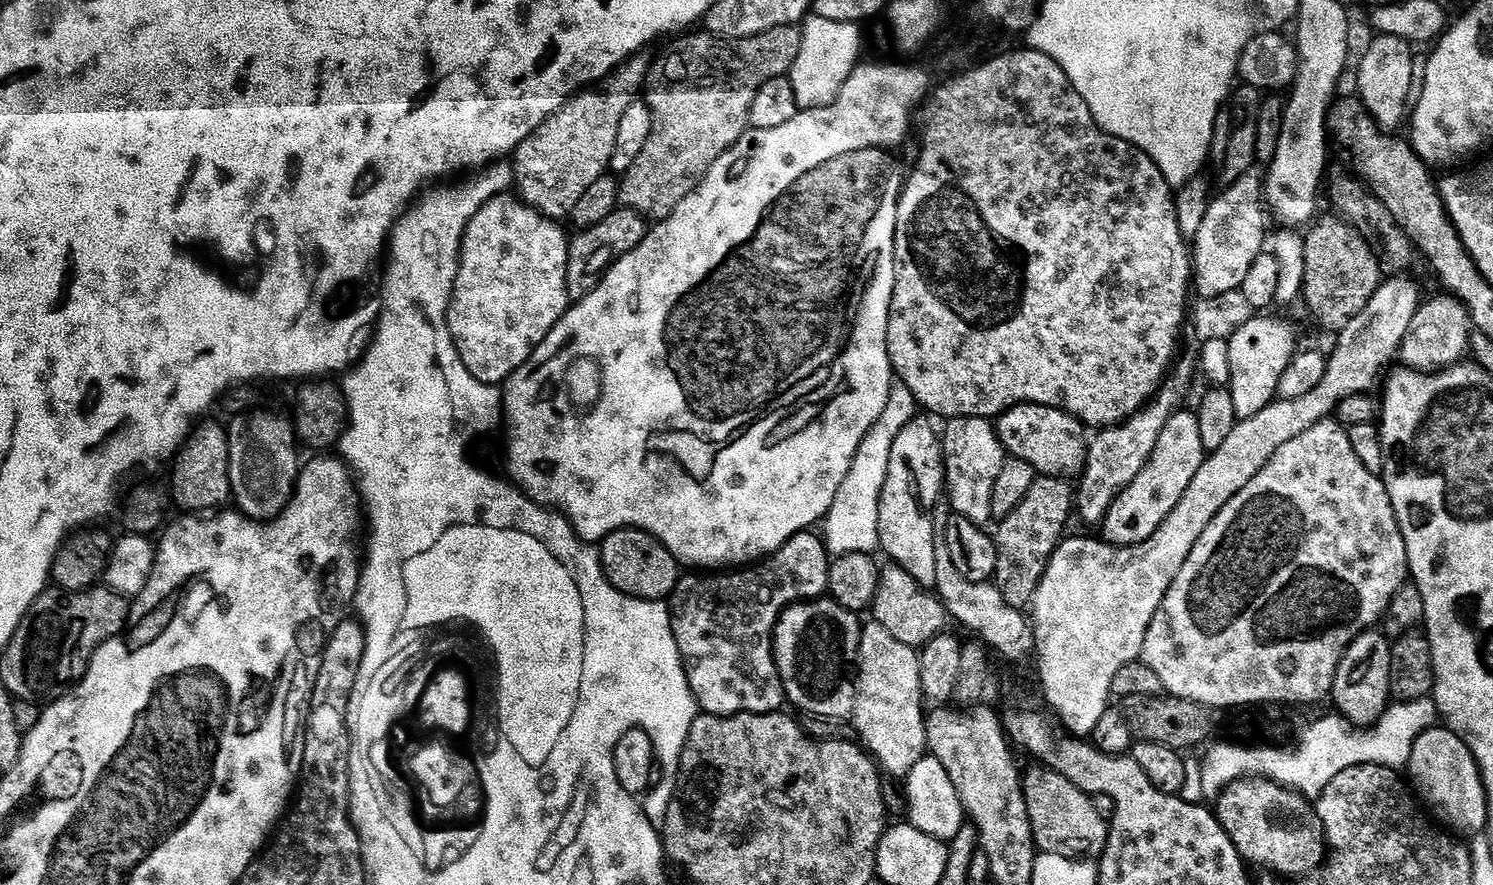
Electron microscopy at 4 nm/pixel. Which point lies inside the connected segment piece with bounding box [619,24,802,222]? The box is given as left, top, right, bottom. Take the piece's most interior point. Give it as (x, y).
(701, 95)

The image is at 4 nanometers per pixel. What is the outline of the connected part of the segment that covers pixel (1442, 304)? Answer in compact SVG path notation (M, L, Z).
M1451 294L1436 296L1432 301L1421 303L1419 310L1414 314L1414 322L1410 322L1410 330L1406 330L1406 338L1400 344L1399 359L1404 359L1405 367L1418 370L1434 370L1459 363L1470 348L1470 337L1474 331L1472 319L1468 317L1466 306L1461 300Z

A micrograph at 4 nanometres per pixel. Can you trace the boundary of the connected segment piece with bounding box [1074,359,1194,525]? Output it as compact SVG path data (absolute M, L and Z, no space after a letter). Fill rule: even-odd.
M1181 359L1179 361L1179 363L1177 363L1175 365L1175 367L1173 367L1171 369L1170 375L1167 377L1167 379L1165 379L1160 391L1156 393L1156 395L1155 395L1154 399L1151 401L1151 403L1149 403L1147 406L1141 408L1140 411L1136 413L1136 415L1131 416L1129 418L1129 420L1125 420L1124 423L1117 424L1113 427L1103 429L1103 431L1101 431L1099 433L1099 435L1097 435L1097 436L1100 436L1100 437L1098 437L1097 440L1093 439L1091 441L1091 443L1089 443L1089 446L1088 446L1088 461L1084 464L1083 473L1079 477L1079 480L1078 480L1078 483L1080 483L1080 488L1079 488L1079 484L1078 484L1078 491L1075 493L1075 496L1074 496L1074 504L1075 504L1075 507L1078 509L1078 516L1081 516L1081 518L1084 519L1086 523L1096 524L1096 525L1099 525L1101 523L1101 520L1108 513L1109 506L1113 503L1113 501L1115 501L1117 499L1117 497L1120 496L1120 491L1122 491L1124 488L1128 488L1130 482L1132 482L1134 480L1134 478L1136 478L1138 476L1138 474L1141 472L1141 470L1143 470L1145 465L1148 464L1148 459L1149 459L1149 457L1152 456L1152 454L1154 452L1154 446L1156 446L1158 444L1158 438L1162 434L1162 430L1166 426L1166 422L1170 422L1170 418L1172 417L1172 415L1175 414L1175 412L1181 411L1181 408L1182 408L1183 404L1180 404L1180 403L1182 403L1183 400L1187 398L1187 396L1188 396L1188 387L1190 387L1191 384L1192 384L1192 366L1193 366L1193 370L1194 370L1193 361L1192 361L1192 364L1191 364L1191 362L1188 361L1188 360L1184 360L1184 361L1182 361L1182 360L1183 359Z

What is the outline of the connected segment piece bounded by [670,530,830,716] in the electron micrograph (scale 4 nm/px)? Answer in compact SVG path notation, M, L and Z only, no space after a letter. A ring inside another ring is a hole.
M805 530L791 536L771 556L755 566L744 566L739 570L724 570L721 576L712 574L681 575L676 589L670 597L672 633L684 659L684 672L696 703L709 716L737 716L753 712L767 716L770 712L785 707L784 684L776 669L774 633L780 613L797 599L801 592L804 598L820 598L828 592L828 565L830 553L821 537L815 531Z

